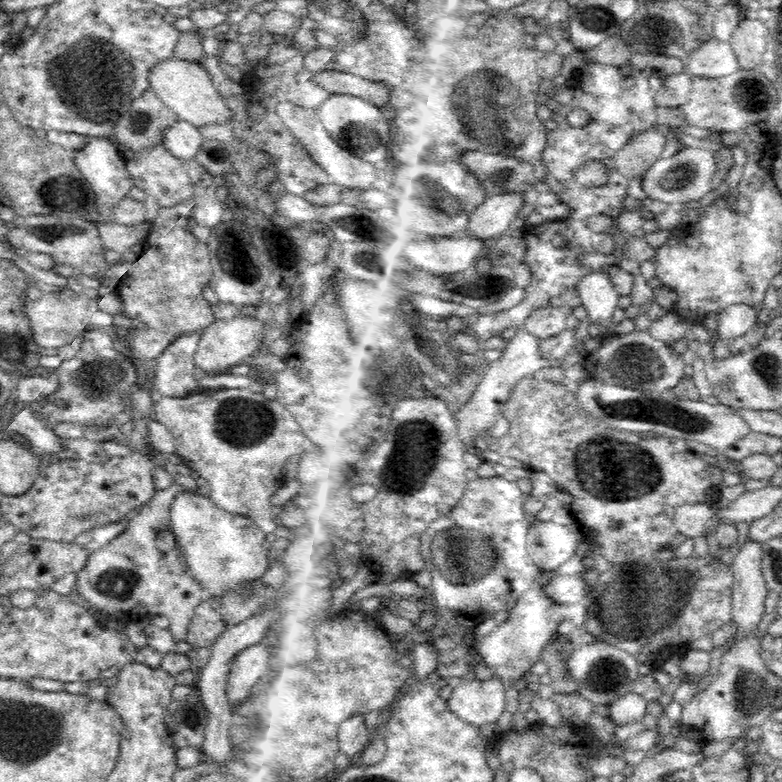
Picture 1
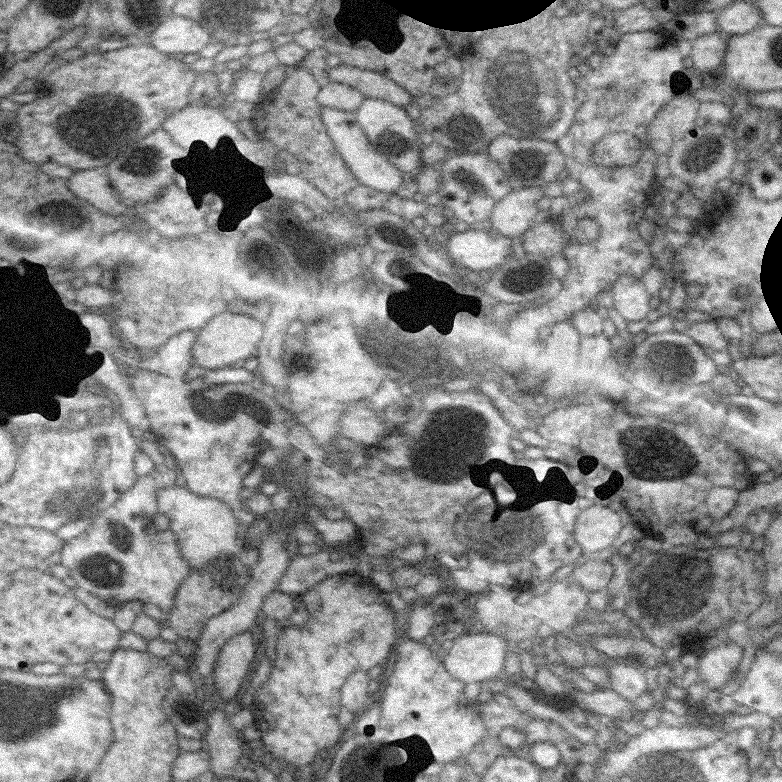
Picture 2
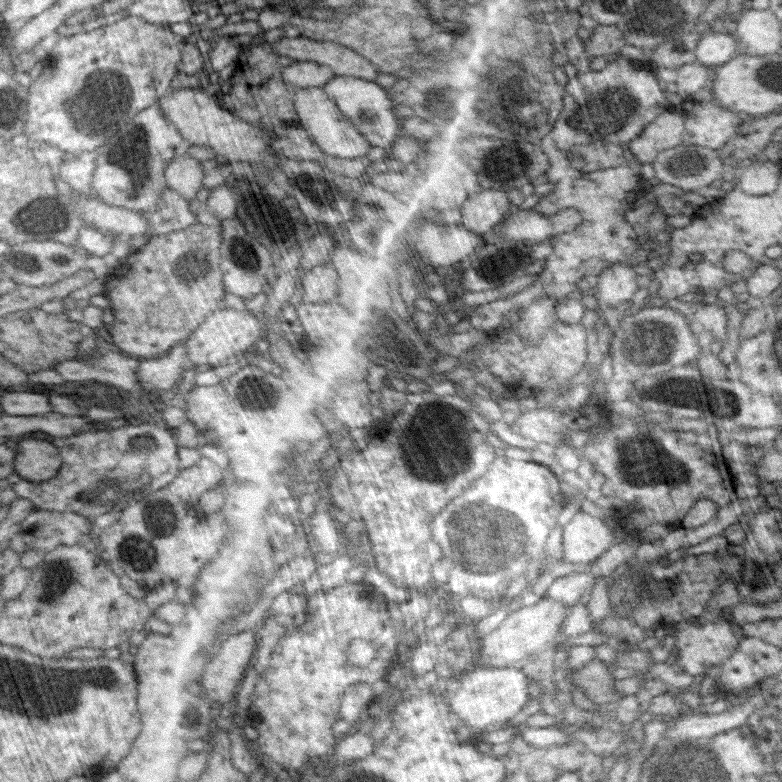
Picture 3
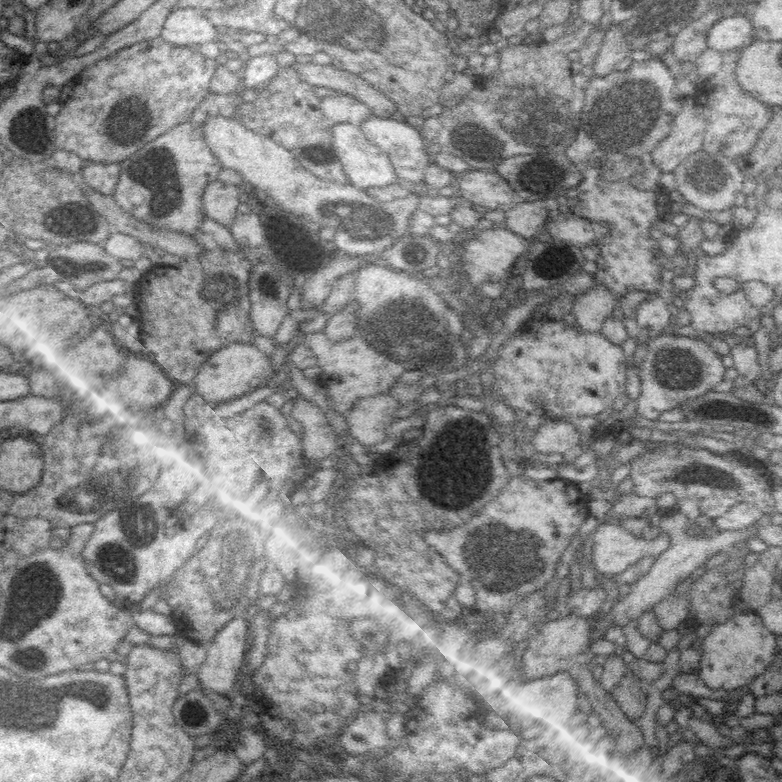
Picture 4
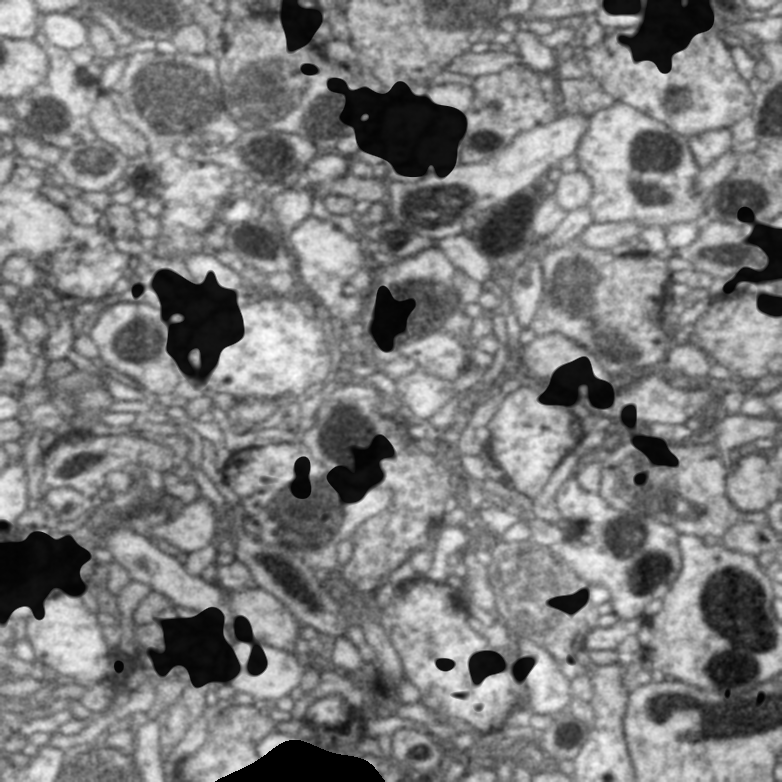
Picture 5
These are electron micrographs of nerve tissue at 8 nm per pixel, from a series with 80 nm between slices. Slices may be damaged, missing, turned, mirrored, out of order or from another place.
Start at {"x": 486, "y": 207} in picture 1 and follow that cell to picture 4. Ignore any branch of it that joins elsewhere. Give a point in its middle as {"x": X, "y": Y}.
{"x": 526, "y": 220}

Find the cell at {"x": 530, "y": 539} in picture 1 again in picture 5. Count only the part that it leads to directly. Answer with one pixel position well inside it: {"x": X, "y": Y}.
{"x": 194, "y": 529}

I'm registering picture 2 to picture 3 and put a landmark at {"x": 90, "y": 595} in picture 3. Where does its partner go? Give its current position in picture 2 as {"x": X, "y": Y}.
{"x": 57, "y": 610}

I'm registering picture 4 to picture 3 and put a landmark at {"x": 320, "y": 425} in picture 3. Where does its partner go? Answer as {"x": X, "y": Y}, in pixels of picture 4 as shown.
{"x": 334, "y": 448}

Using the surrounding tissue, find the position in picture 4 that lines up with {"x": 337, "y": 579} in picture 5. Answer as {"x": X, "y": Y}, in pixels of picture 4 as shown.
{"x": 477, "y": 615}

